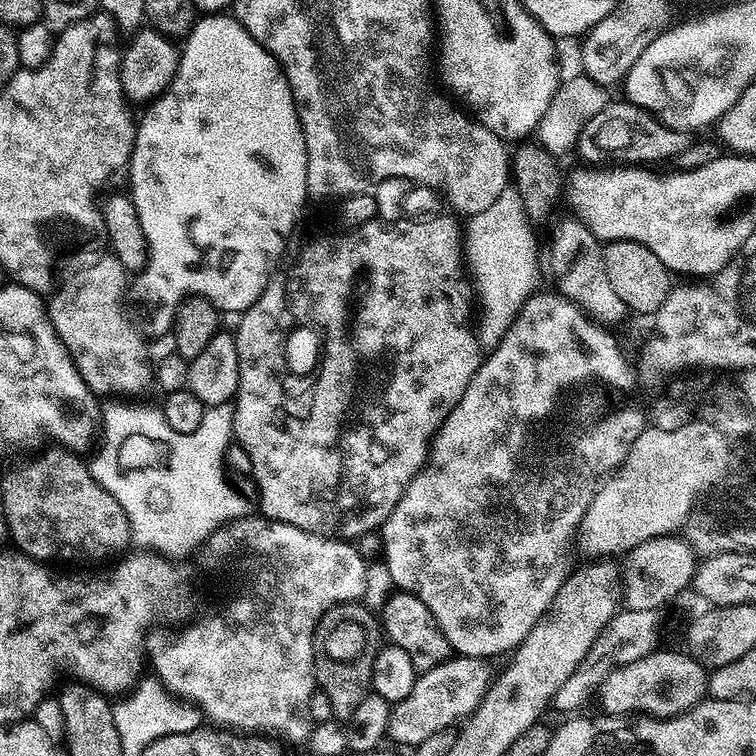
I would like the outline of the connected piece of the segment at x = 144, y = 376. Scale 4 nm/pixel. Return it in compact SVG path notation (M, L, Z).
M105 254L105 256L97 255L95 259L96 261L93 264L85 263L83 266L85 268L80 268L76 273L73 274L72 277L69 278L68 281L65 282L64 285L61 283L59 287L55 289L51 293L50 299L47 301L46 307L48 310L48 320L54 326L54 330L58 334L58 338L63 344L66 346L66 350L70 354L70 358L74 362L74 366L78 370L78 374L82 374L82 378L86 382L86 386L91 392L96 393L97 397L100 398L124 398L127 392L140 392L143 390L147 384L151 385L154 380L154 364L150 359L148 361L148 344L144 339L146 339L145 333L141 331L139 327L136 328L132 325L132 320L128 317L128 312L124 309L124 299L127 301L130 296L130 274L128 271L122 266L122 262L118 262L118 258L111 254Z

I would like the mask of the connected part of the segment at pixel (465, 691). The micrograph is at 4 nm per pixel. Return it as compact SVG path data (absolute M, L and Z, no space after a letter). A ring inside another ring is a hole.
M455 655L431 670L421 673L410 694L393 705L388 723L389 739L413 748L430 738L431 734L451 729L456 722L468 719L484 700L494 681L491 664L479 656Z

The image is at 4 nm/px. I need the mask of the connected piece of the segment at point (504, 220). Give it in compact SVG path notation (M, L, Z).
M513 186L504 188L491 206L486 206L486 210L471 217L467 223L466 264L474 277L475 287L476 284L480 287L478 300L484 303L484 312L488 315L488 332L492 338L499 338L539 285L536 283L540 280L542 260L536 257L534 228L523 209L519 192Z

